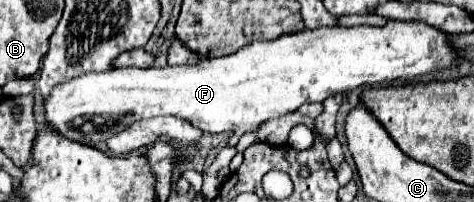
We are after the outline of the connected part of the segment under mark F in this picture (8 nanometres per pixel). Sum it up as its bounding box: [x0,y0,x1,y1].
[43,22,457,146]

